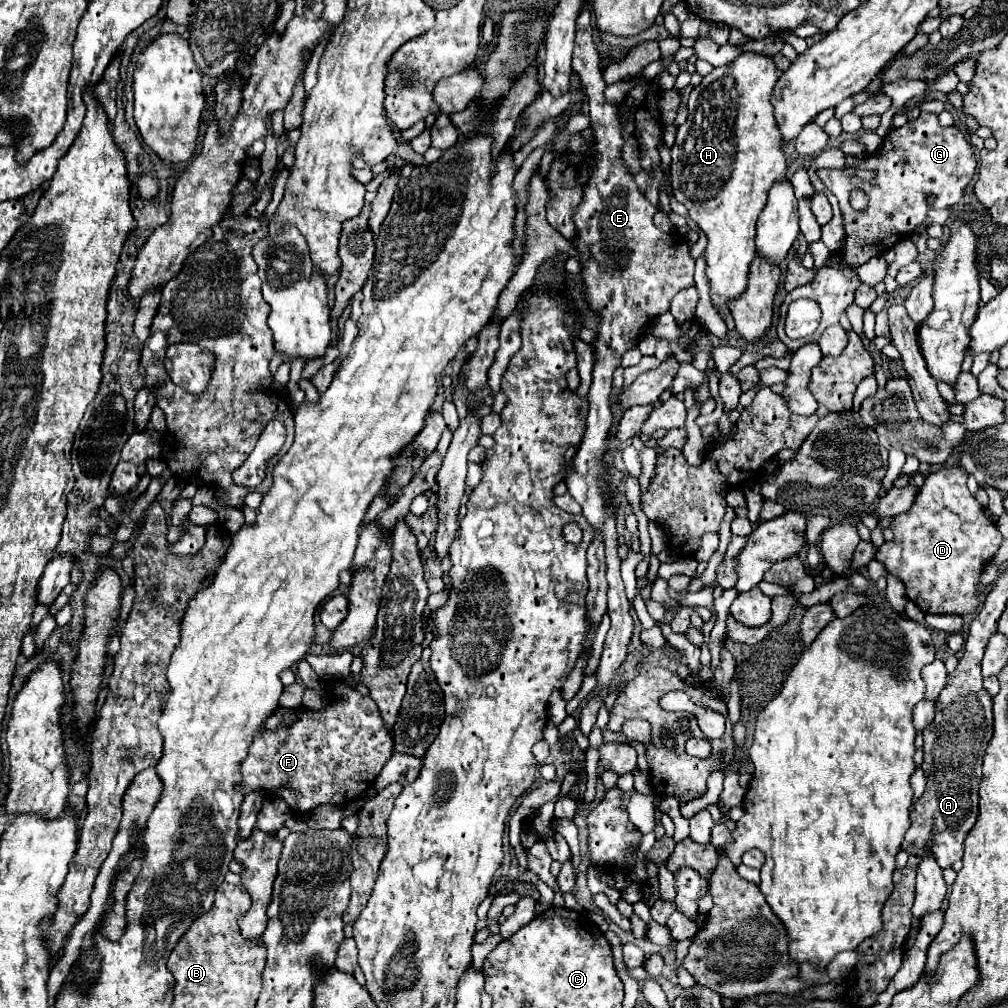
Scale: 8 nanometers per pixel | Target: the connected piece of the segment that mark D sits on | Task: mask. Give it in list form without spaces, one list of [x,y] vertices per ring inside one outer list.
[[[958,465],[930,471],[926,475],[924,485],[920,487],[920,493],[916,493],[912,509],[892,517],[890,529],[894,533],[894,539],[884,543],[876,553],[876,559],[886,567],[886,571],[904,581],[908,599],[914,601],[924,613],[932,615],[974,613],[984,599],[984,595],[976,595],[976,585],[980,581],[982,569],[1002,545],[1002,535],[996,523],[990,521],[980,503],[970,495],[966,487],[966,477],[968,473],[964,473],[964,469]]]

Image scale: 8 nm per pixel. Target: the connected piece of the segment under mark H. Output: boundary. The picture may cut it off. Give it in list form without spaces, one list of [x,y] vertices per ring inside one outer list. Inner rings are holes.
[[[742,53],[740,57],[734,59],[732,65],[724,65],[724,67],[712,69],[712,73],[706,75],[702,79],[702,83],[692,89],[690,99],[688,99],[688,119],[678,127],[676,143],[672,147],[672,165],[670,165],[672,193],[688,209],[688,215],[698,223],[698,227],[708,237],[708,247],[706,247],[706,263],[708,263],[708,269],[706,269],[706,273],[708,273],[708,279],[710,279],[710,285],[712,285],[712,291],[710,291],[712,293],[712,305],[716,309],[722,307],[722,305],[728,305],[728,301],[732,297],[738,297],[746,289],[748,269],[750,269],[752,259],[756,257],[754,237],[756,237],[756,221],[758,221],[758,215],[760,215],[760,211],[766,205],[766,197],[768,197],[768,191],[770,191],[772,183],[786,179],[786,159],[784,159],[784,153],[782,153],[782,139],[780,139],[778,125],[774,121],[774,107],[770,103],[770,95],[772,95],[772,89],[776,85],[776,79],[778,79],[778,71],[776,71],[776,65],[772,63],[772,59],[766,57],[766,55],[758,55],[758,53]]]

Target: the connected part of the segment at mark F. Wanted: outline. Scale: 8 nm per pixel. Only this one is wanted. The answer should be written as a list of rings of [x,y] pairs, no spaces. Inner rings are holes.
[[[332,681],[328,683],[334,703],[326,705],[324,709],[312,711],[312,709],[298,709],[296,721],[278,731],[266,731],[262,729],[260,737],[250,745],[250,753],[244,763],[240,763],[242,781],[236,785],[240,793],[252,793],[252,791],[266,791],[272,793],[288,803],[288,807],[296,813],[308,813],[316,809],[318,805],[344,805],[358,797],[362,797],[370,787],[360,785],[372,785],[374,779],[380,775],[380,769],[392,757],[394,753],[394,741],[390,731],[384,725],[384,719],[380,717],[380,711],[376,709],[376,703],[368,695],[360,695],[356,687],[348,685],[346,681]]]

